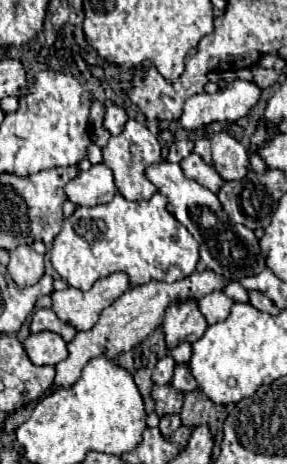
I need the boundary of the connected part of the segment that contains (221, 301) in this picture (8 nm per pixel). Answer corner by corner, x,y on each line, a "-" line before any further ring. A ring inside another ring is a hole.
211,292
199,300
199,308
201,308
203,316
207,318
209,326
225,320
231,312
231,306
233,306
233,300
229,296
225,296
223,292

